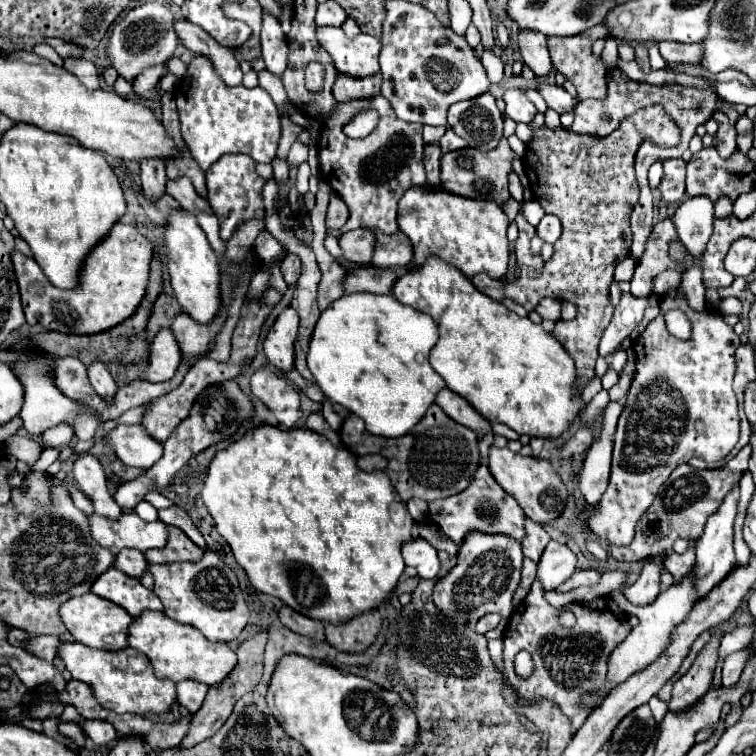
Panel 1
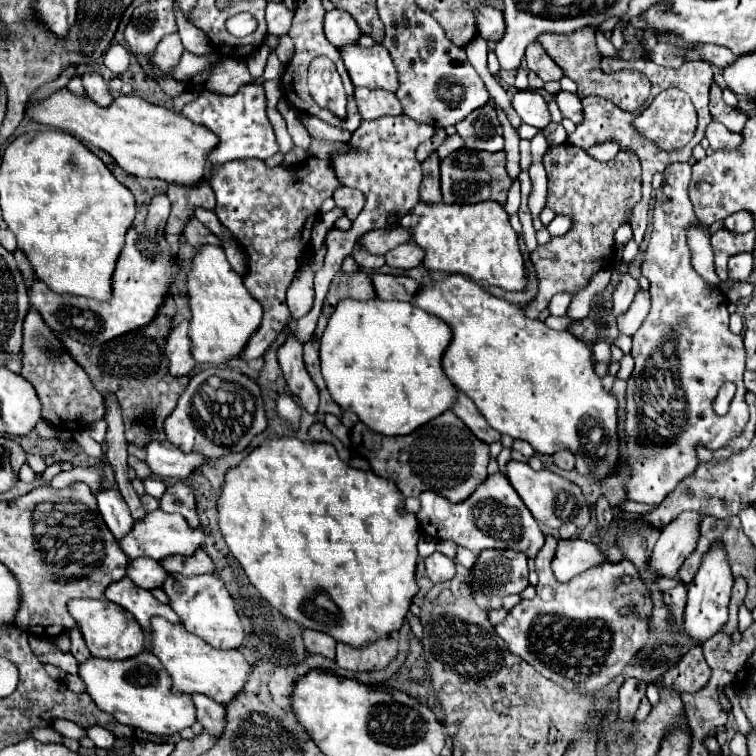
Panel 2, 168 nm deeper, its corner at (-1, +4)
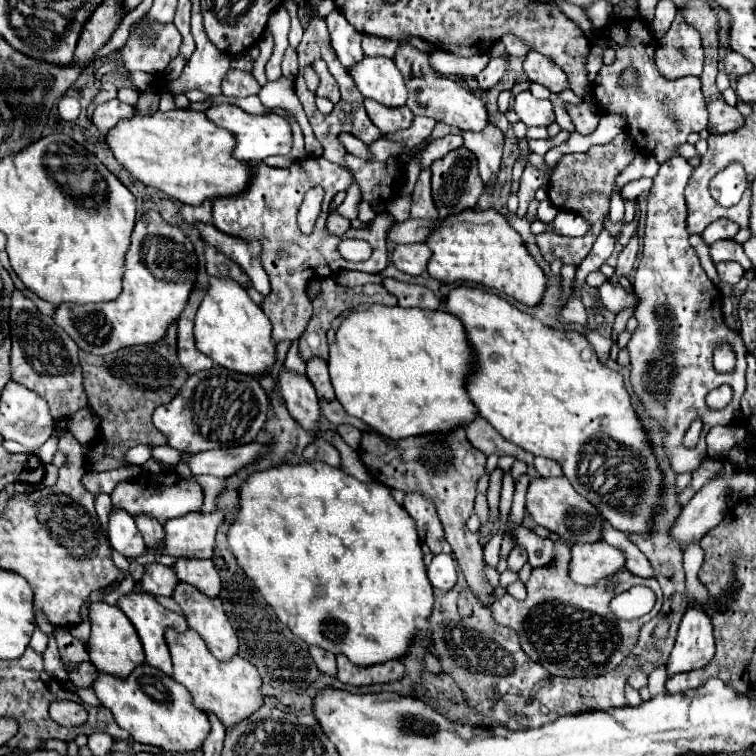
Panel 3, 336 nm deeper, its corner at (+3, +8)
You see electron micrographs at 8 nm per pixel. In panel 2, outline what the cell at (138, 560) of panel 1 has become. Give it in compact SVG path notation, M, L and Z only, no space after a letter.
M136 558L136 560L128 562L126 576L136 586L152 590L156 586L162 586L162 582L168 576L168 572L156 560L152 560L152 558Z

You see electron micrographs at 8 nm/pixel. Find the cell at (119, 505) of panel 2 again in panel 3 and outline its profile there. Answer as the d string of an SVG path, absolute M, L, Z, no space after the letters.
M110 512L110 542L114 550L118 550L124 558L138 558L146 554L146 546L142 534L136 528L136 522L130 514L112 514Z

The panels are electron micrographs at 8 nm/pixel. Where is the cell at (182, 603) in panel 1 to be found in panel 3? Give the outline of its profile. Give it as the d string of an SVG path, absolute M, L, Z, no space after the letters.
M186 582L176 586L176 594L172 598L184 610L188 626L204 638L208 650L218 660L232 660L238 654L238 636L224 614L220 598L208 598Z

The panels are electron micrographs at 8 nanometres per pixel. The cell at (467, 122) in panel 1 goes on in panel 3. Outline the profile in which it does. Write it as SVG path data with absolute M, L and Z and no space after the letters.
M492 122L488 124L488 130L474 134L464 132L464 146L474 152L478 160L478 172L482 182L492 188L498 182L500 172L500 156L502 156L502 132Z

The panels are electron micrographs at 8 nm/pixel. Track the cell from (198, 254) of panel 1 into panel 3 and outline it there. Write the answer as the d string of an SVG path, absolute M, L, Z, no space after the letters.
M210 276L210 288L202 300L196 314L196 348L212 358L216 364L260 378L270 372L276 362L276 344L272 342L272 324L262 312L260 306L252 302L242 286L232 278L214 278Z

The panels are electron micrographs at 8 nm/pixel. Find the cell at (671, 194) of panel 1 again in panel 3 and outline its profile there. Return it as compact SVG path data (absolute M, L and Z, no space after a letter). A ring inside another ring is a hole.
M672 156L660 164L660 170L654 176L652 188L648 192L648 214L646 214L646 230L644 230L644 240L642 240L642 258L640 258L640 266L638 266L636 278L634 278L634 292L640 298L640 304L638 304L636 314L634 314L638 318L638 328L632 334L632 340L628 342L632 388L634 388L636 396L640 398L644 410L650 416L654 416L666 428L666 440L668 440L666 448L668 448L668 454L672 460L672 468L678 474L692 472L698 468L700 458L706 456L706 434L712 426L732 422L732 414L736 408L740 408L740 398L742 398L744 388L746 388L744 374L746 374L746 354L748 354L748 350L742 342L742 336L724 324L724 316L720 310L722 294L708 280L706 272L700 266L700 260L698 260L694 248L688 244L690 234L688 234L688 230L684 230L684 218L686 218L684 188L688 184L692 170L694 168L684 158ZM722 342L730 344L730 348L736 354L736 366L732 372L718 372L712 364L714 348ZM722 384L732 386L732 392L734 392L732 402L722 410L712 410L704 398L710 390L714 390ZM694 418L702 418L704 430L702 430L698 444L694 448L686 448L682 444L682 438L684 438L684 434L690 428L690 422Z

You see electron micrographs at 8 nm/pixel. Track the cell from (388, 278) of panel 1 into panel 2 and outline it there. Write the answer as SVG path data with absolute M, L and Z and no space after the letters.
M372 274L372 284L376 290L376 298L404 302L410 302L420 286L416 280L408 276L392 276L392 274Z

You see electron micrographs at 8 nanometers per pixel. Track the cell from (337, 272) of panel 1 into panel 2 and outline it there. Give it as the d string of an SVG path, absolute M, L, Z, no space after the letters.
M340 270L336 274L336 278L332 280L330 284L330 290L328 290L328 296L324 300L324 306L322 306L322 314L320 314L320 320L318 320L318 328L316 328L316 336L320 338L320 334L324 332L326 328L326 322L332 314L332 310L336 308L336 304L342 300L342 298L356 298L356 300L368 300L368 298L374 298L374 288L372 288L372 282L370 282L370 276L362 270L356 270L352 274L346 274L344 270Z

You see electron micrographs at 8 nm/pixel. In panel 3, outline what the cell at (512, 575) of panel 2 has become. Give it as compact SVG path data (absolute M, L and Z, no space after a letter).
M516 546L516 548L510 552L510 556L508 556L508 568L510 568L512 572L520 572L520 568L526 564L526 560L528 560L526 550L520 548L520 546Z

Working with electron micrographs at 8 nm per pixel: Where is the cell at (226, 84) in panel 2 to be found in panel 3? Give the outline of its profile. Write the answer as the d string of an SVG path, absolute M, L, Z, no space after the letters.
M228 70L222 82L222 94L224 96L252 96L260 92L260 84L250 72L242 70Z

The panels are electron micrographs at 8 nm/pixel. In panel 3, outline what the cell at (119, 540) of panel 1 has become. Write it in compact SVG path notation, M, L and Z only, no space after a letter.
M224 512L186 514L164 524L166 538L162 554L174 558L212 558L218 526L224 522Z

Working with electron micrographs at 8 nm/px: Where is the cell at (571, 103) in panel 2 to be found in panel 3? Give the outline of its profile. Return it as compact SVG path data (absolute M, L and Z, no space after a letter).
M582 102L580 106L568 104L568 114L572 116L576 132L580 132L584 136L594 132L600 122L600 108L596 104L588 104L588 102Z

